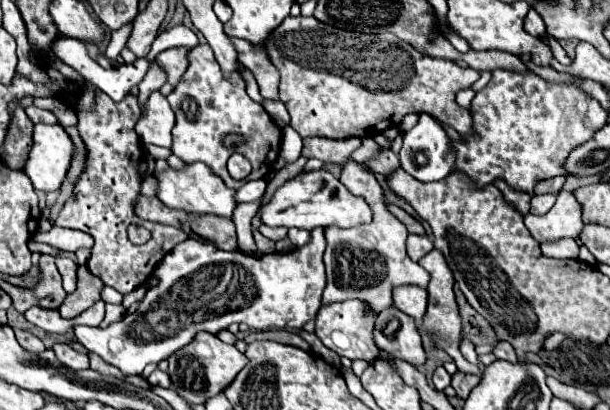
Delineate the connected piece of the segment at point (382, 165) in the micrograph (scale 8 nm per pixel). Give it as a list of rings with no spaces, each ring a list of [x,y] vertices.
[[[384,147],[384,153],[378,157],[378,159],[372,159],[372,161],[366,161],[366,165],[376,171],[376,173],[382,173],[382,175],[390,175],[394,169],[400,169],[400,161],[398,161],[398,155],[394,155],[390,149]]]

